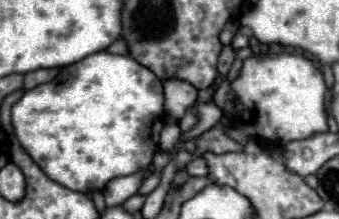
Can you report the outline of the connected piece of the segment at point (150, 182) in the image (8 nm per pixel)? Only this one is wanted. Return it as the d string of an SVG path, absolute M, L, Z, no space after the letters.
M152 172L143 181L138 193L142 195L148 195L159 184L161 178L160 173Z

